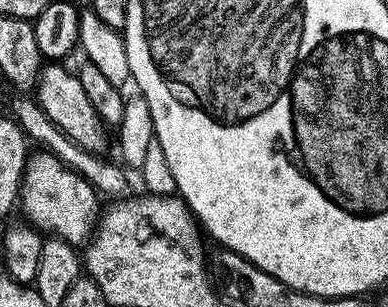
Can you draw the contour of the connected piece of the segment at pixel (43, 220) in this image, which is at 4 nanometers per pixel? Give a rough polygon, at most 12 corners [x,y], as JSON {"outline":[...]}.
{"outline":[[56,154],[23,170],[22,217],[73,247],[91,241],[100,195]]}

